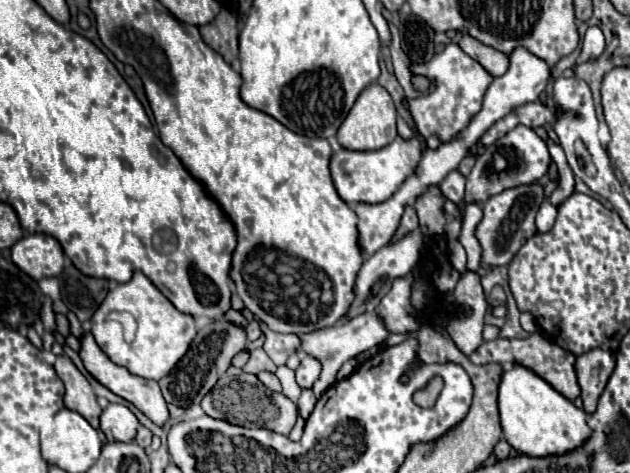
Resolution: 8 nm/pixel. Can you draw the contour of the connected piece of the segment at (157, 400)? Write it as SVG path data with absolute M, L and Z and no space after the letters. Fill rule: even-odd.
M86 331L82 337L80 337L80 359L86 367L86 371L96 379L100 381L104 387L108 387L112 393L116 393L118 397L126 399L128 403L132 403L134 407L138 407L148 419L152 419L156 425L164 425L168 421L168 409L166 409L166 401L160 393L160 387L156 381L150 381L150 379L142 379L142 377L136 377L132 373L128 373L124 367L118 367L114 365L106 353L98 347L98 343L94 341L94 335L90 331Z

